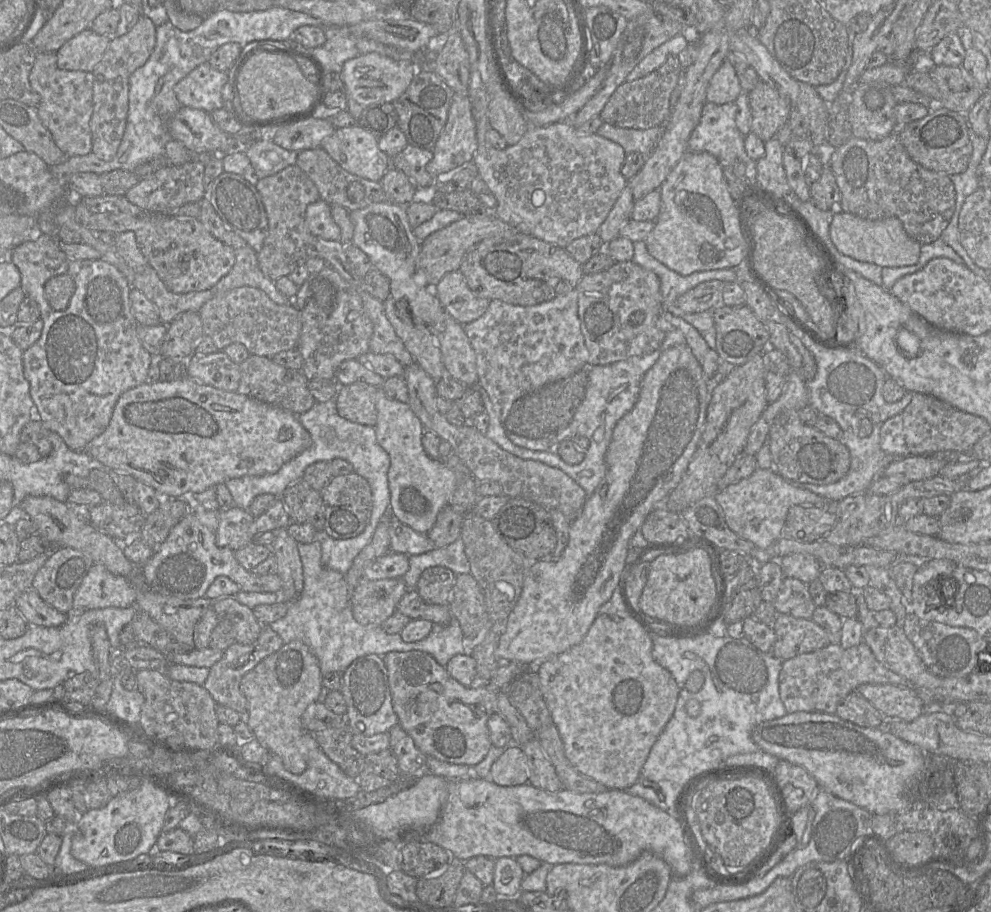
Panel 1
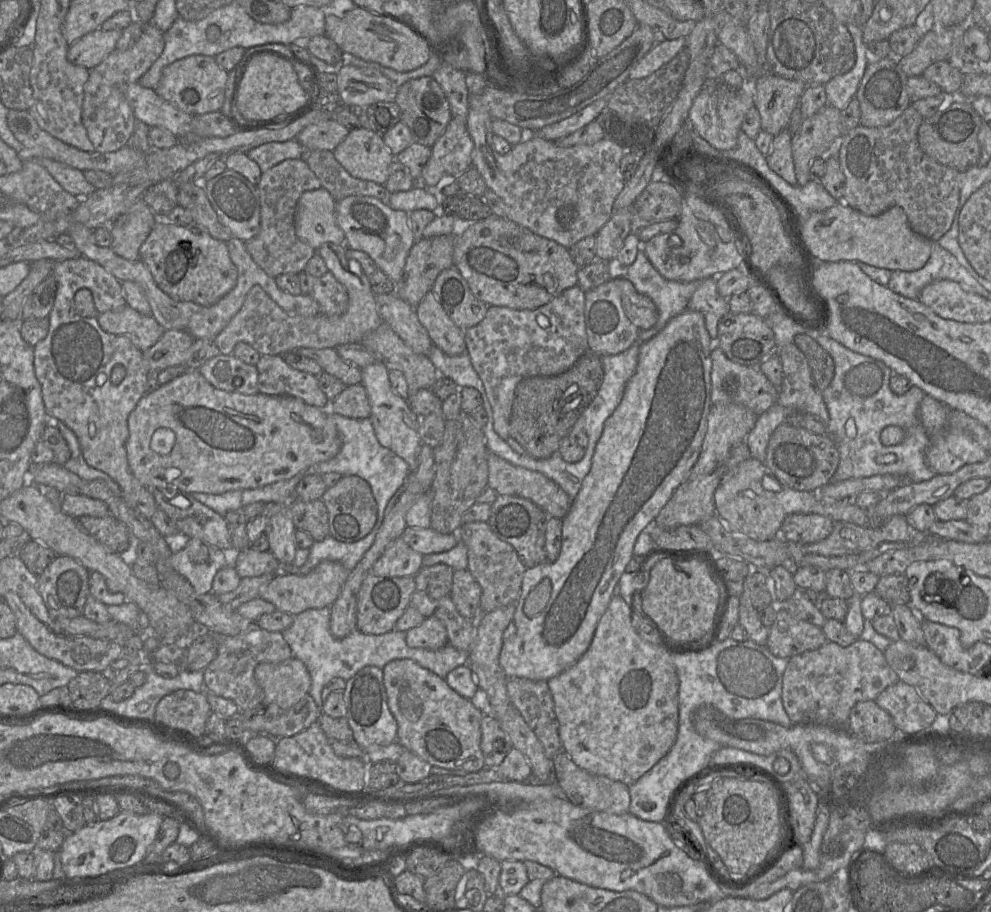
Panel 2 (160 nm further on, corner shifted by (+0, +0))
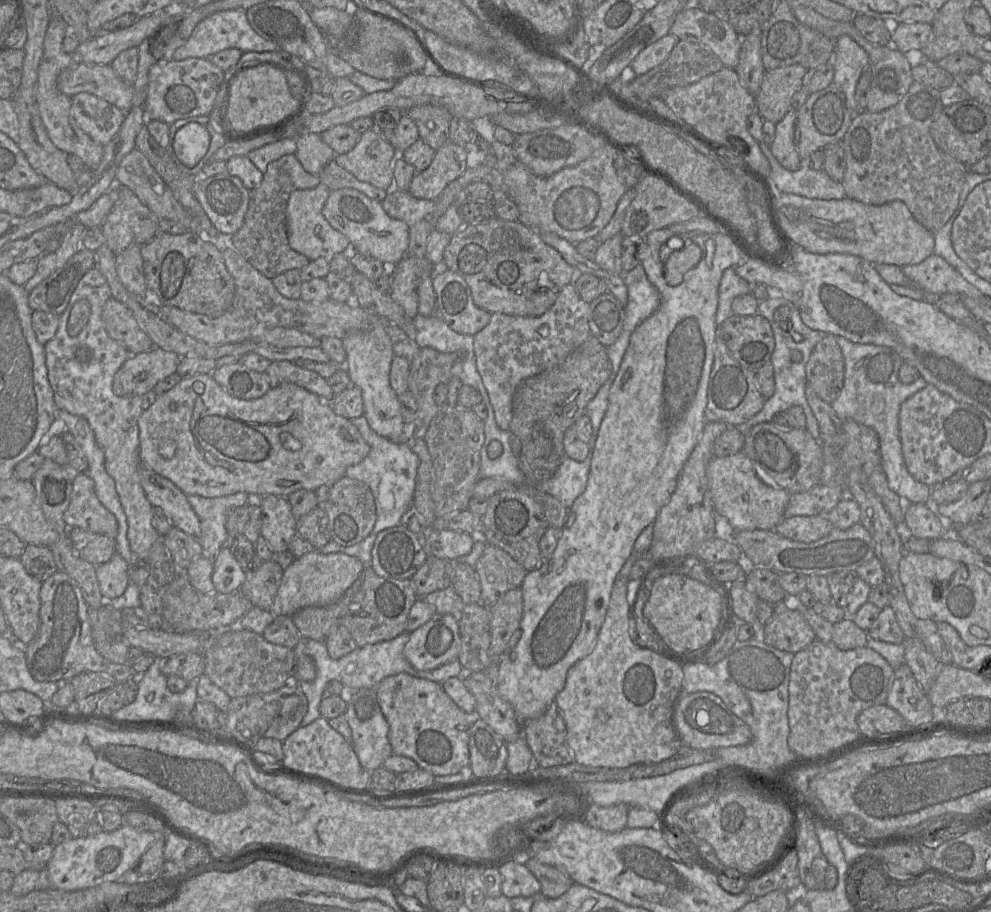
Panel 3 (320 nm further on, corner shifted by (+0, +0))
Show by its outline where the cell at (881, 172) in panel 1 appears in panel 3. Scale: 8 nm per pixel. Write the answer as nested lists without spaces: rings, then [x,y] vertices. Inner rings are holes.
[[[913,82],[896,105],[878,113],[864,110],[853,117],[841,141],[846,160],[842,181],[846,197],[871,205],[901,200],[914,218],[932,232],[936,232],[947,223],[958,206],[965,178],[970,169],[941,151],[931,136],[931,124],[944,109],[940,91],[931,86]]]

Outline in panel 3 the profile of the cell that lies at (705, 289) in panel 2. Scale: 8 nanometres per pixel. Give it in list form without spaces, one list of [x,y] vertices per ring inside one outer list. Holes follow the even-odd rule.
[[[735,267],[724,270],[718,291],[715,323],[720,326],[730,315],[732,301],[738,295],[751,293],[751,285],[735,272]]]

